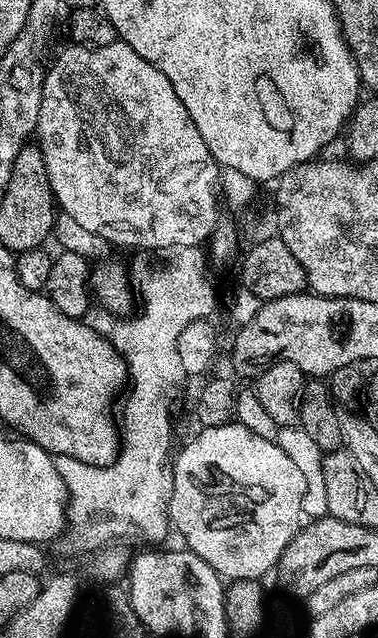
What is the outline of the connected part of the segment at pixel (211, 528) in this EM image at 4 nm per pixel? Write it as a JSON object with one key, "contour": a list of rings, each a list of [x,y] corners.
{"contour":[[[238,422],[199,430],[180,452],[178,449],[169,483],[169,520],[174,531],[176,528],[183,535],[187,543],[184,545],[190,551],[209,562],[211,569],[228,581],[262,581],[263,575],[267,571],[268,575],[278,565],[287,543],[300,531],[305,474],[297,470],[289,454],[285,454],[285,450],[281,450],[281,446],[274,440],[261,438],[261,434],[253,434],[253,430]]]}

